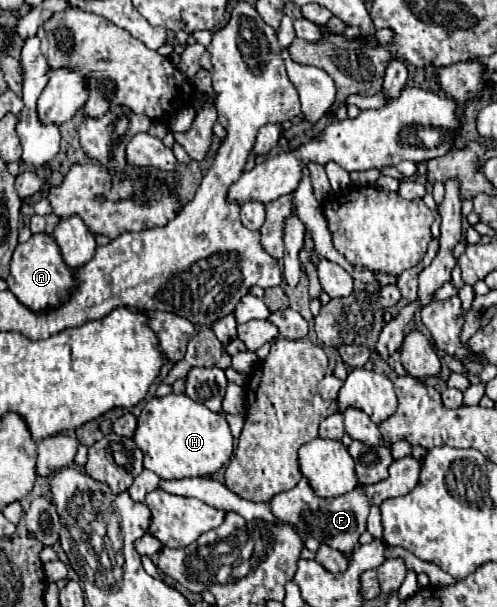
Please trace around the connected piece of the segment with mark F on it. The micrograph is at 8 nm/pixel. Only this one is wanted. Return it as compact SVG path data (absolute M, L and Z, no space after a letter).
M302 479L290 491L274 495L270 499L270 509L282 523L288 523L298 533L302 533L302 537L314 537L320 543L334 547L342 553L352 553L354 547L358 545L358 537L366 529L366 517L370 511L370 503L366 503L366 495L362 495L360 487L356 487L354 491L342 497L318 499L314 491L310 491L310 485L306 483L306 479Z

